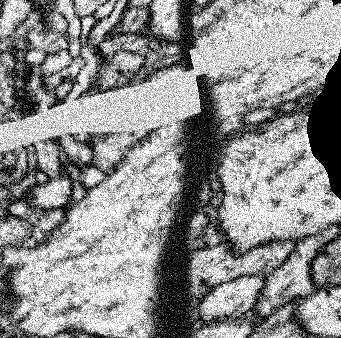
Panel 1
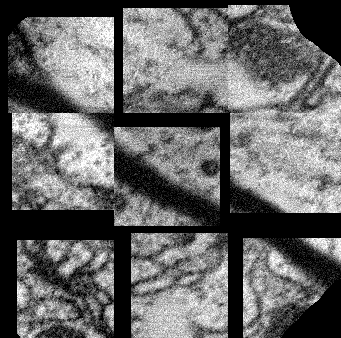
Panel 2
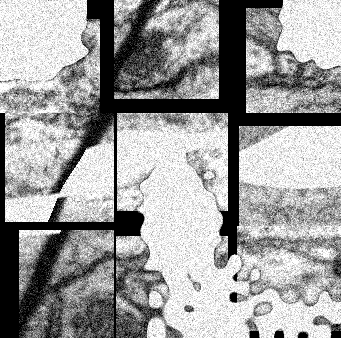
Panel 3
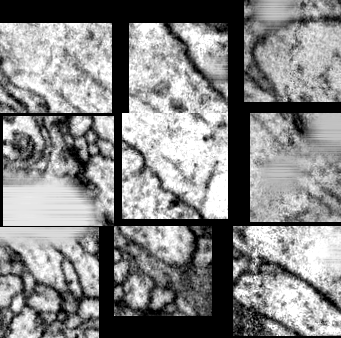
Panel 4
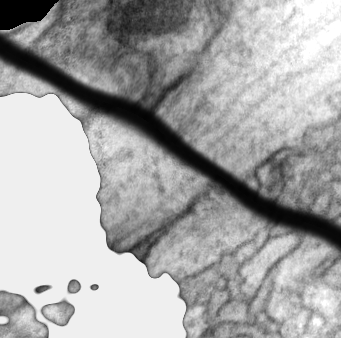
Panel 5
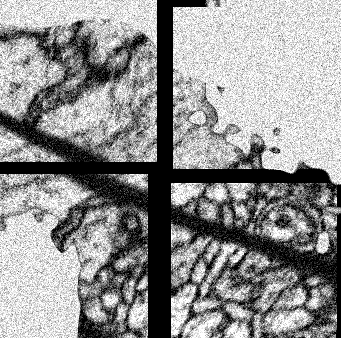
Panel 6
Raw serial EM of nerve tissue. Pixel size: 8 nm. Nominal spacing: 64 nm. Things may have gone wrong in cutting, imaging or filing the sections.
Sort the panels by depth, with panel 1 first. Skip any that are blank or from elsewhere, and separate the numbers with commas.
1, 6, 2, 4, 5, 3

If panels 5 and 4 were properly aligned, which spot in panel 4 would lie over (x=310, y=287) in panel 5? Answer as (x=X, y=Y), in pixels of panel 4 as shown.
(x=27, y=275)

